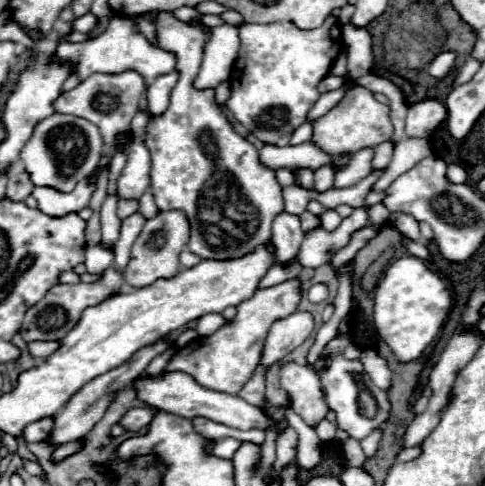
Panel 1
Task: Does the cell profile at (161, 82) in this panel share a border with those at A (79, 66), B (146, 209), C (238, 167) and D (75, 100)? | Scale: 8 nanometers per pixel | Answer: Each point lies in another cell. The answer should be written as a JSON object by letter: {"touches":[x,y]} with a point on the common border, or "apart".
{"A":{"touches":[160,75]},"B":"apart","C":{"touches":[170,95]},"D":{"touches":[145,90]}}

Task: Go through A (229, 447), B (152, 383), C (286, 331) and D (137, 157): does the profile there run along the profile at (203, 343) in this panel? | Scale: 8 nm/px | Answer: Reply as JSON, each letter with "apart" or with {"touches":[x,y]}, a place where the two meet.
{"A":"apart","B":{"touches":[200,384]},"C":{"touches":[269,330]},"D":"apart"}

